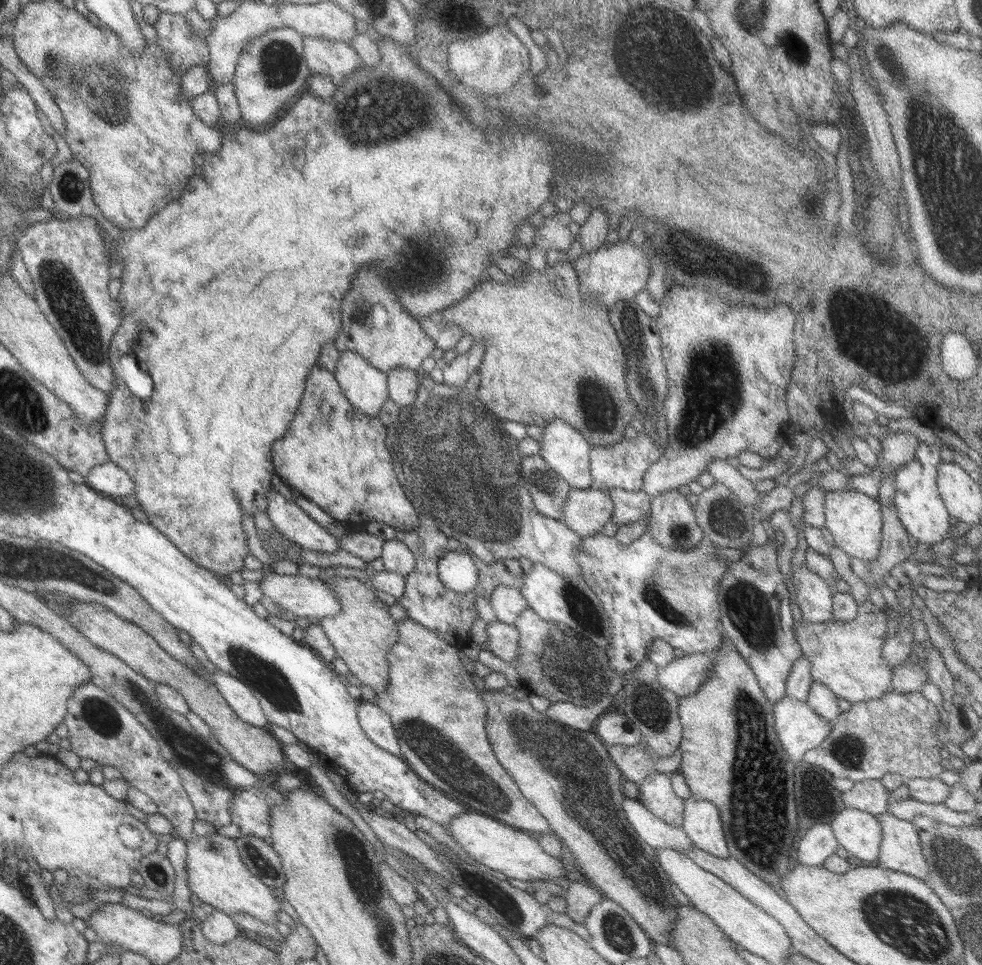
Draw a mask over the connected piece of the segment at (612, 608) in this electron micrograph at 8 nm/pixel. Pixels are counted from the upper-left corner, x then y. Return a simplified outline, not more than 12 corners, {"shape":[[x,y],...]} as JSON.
{"shape":[[597,532],[573,556],[609,620],[609,670],[655,638],[723,641],[729,559],[705,538],[661,548]]}

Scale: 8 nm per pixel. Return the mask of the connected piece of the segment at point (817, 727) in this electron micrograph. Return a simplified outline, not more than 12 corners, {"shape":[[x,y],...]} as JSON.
{"shape":[[805,702],[772,704],[777,743],[797,764],[829,735]]}

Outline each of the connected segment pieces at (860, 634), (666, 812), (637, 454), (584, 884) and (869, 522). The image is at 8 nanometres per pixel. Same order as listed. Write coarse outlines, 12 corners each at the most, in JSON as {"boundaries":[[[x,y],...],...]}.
{"boundaries":[[[882,608],[794,622],[812,682],[850,703],[891,691]],[[651,774],[636,786],[637,801],[656,818],[680,828],[683,800],[671,774]],[[639,429],[589,449],[591,488],[635,492],[663,446]],[[585,880],[562,892],[565,915],[584,925],[585,915],[603,896]],[[853,489],[823,494],[836,548],[865,563],[881,541],[877,499]]]}

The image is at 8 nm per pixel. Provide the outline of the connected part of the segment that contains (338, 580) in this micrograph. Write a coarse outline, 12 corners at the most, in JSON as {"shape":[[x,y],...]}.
{"shape":[[331,577],[339,611],[320,630],[360,684],[381,693],[397,620],[366,581]]}

